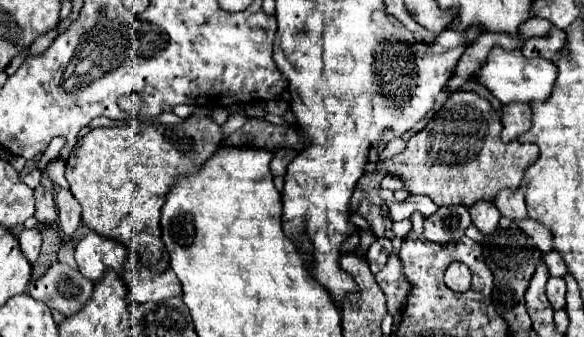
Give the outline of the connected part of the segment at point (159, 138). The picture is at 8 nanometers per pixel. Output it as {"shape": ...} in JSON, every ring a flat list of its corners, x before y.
{"shape":[[196,106,186,122,180,124,148,124,142,126,134,120,127,126,108,126,108,128,92,128,78,144,76,150,66,160,66,180,70,182,70,192,82,206,84,224,102,234,104,238,118,240,126,248,138,252,142,262,152,272,162,272,168,268,168,252,160,238,160,208,166,200,166,192,170,184,182,174,194,174,200,166,220,148,222,136,220,126,212,120,210,108]]}

